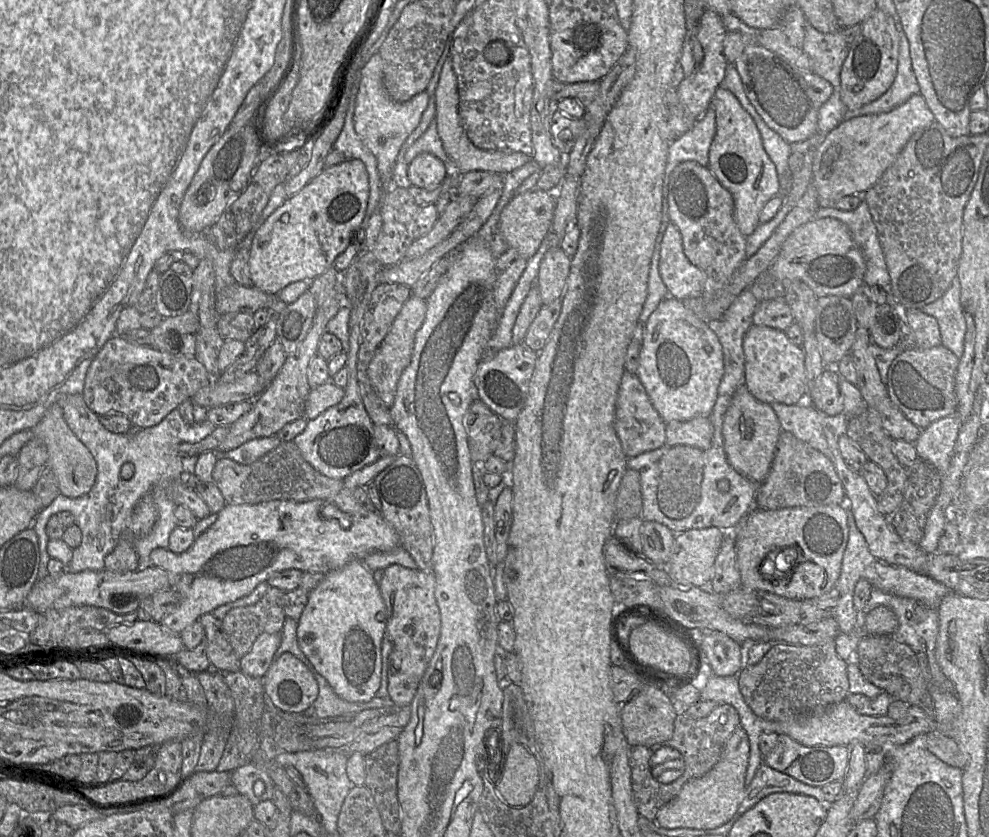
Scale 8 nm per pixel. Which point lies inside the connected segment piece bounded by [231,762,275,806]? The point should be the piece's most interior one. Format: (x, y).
(243, 778)

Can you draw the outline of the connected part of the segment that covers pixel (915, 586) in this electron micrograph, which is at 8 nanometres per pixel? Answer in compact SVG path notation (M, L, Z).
M848 526L848 542L842 557L840 575L835 585L838 593L838 603L832 611L832 616L838 624L839 631L843 634L849 634L860 626L862 613L857 611L853 605L854 588L860 579L867 580L872 588L911 598L932 608L938 608L942 599L951 591L941 582L924 573L912 571L904 566L892 566L883 561L878 561L870 553L865 538L857 526Z

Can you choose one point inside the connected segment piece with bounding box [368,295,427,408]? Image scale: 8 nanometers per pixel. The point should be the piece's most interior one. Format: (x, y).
(394, 355)

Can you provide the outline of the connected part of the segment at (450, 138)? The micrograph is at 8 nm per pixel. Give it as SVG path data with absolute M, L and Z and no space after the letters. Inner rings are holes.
M449 55L443 64L435 90L435 120L443 149L452 162L452 170L462 173L469 171L488 171L506 174L524 165L531 158L523 152L483 150L474 146L461 125L458 105L459 94L457 89L457 77L453 69L452 58Z

